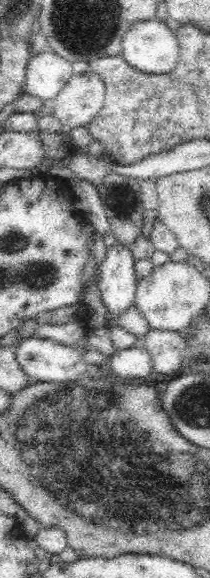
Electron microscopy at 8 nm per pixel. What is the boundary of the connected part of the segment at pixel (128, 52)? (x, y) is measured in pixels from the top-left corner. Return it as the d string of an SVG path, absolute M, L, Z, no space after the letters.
M158 19L131 24L121 40L121 55L136 71L168 74L179 59L179 44L173 31Z

